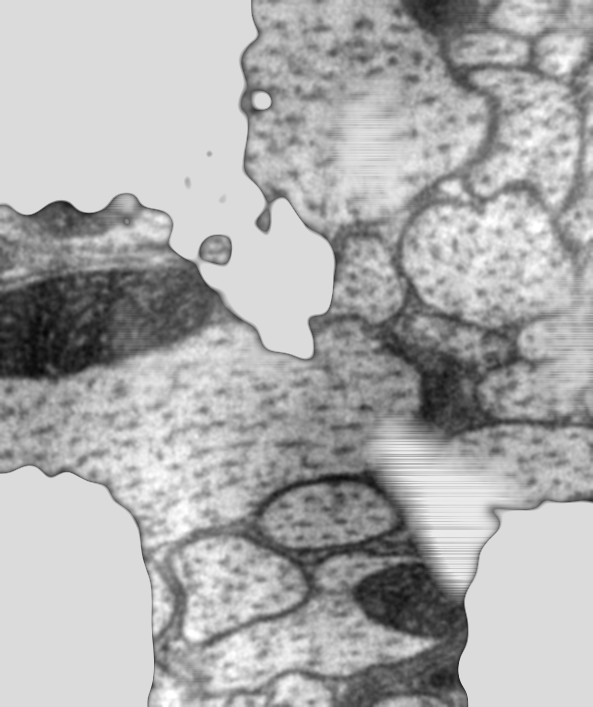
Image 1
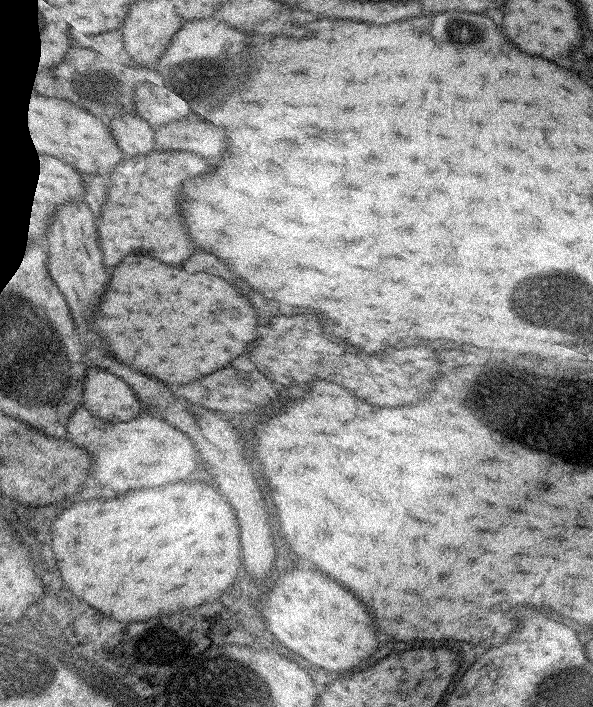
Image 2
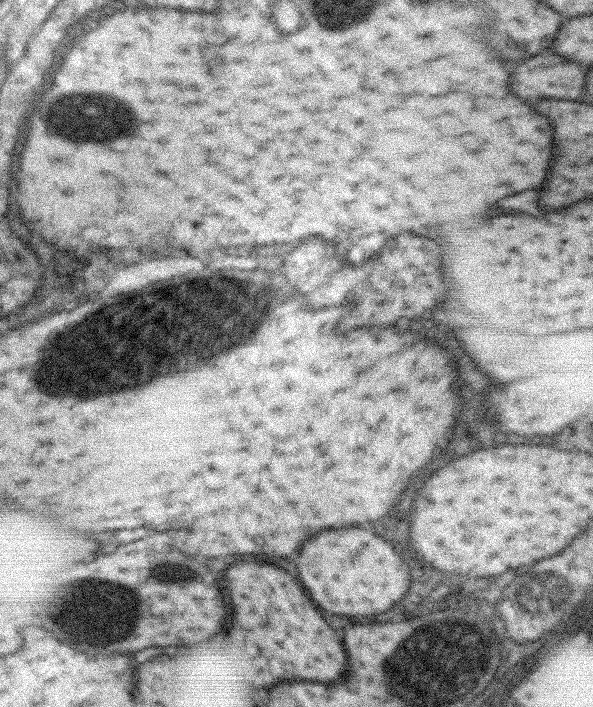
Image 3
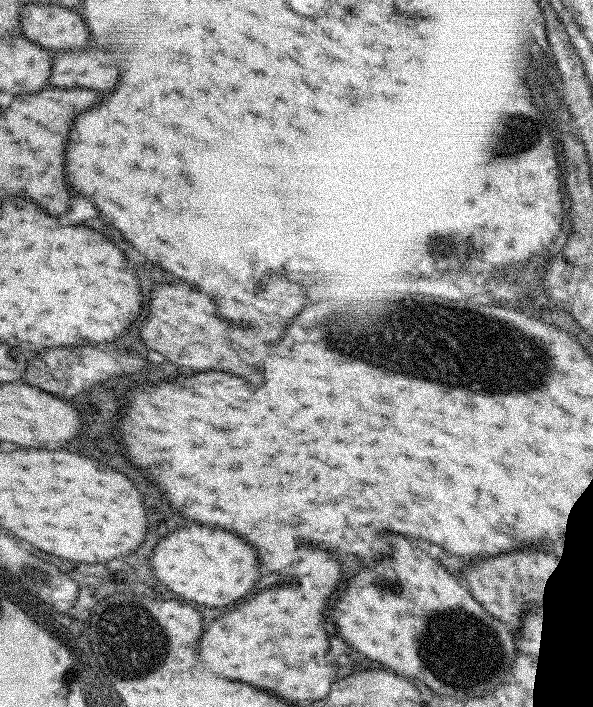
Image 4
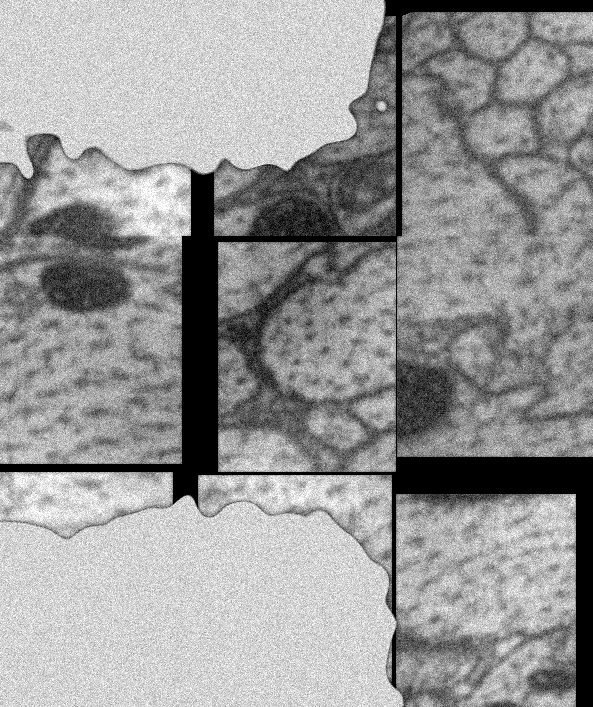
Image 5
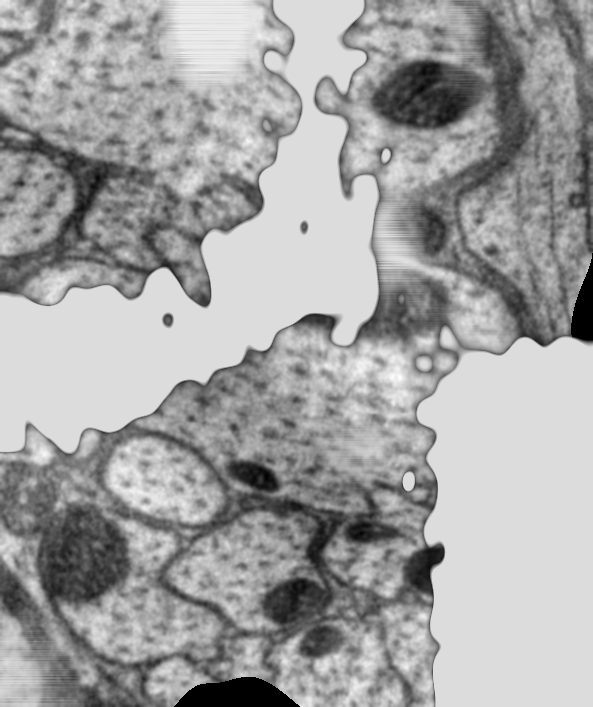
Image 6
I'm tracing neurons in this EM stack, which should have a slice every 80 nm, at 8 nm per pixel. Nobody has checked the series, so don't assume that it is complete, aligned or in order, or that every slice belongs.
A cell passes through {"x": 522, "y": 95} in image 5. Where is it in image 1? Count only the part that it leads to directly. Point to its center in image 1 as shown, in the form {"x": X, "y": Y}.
{"x": 525, "y": 14}

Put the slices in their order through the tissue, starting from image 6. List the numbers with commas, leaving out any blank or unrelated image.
6, 5, 3, 4, 1, 2

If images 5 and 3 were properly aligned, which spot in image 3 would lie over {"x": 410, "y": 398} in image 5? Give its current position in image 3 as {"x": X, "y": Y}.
{"x": 247, "y": 313}

